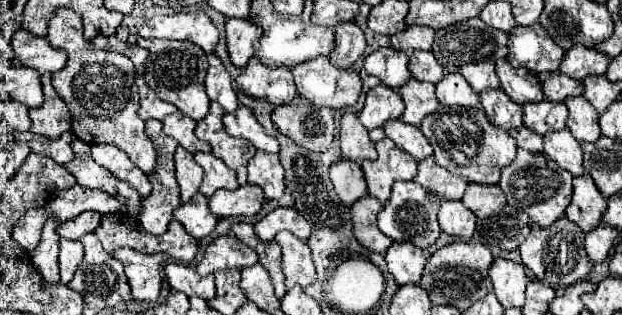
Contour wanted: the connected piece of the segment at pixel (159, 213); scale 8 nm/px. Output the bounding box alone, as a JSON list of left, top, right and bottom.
[139,120,181,236]

